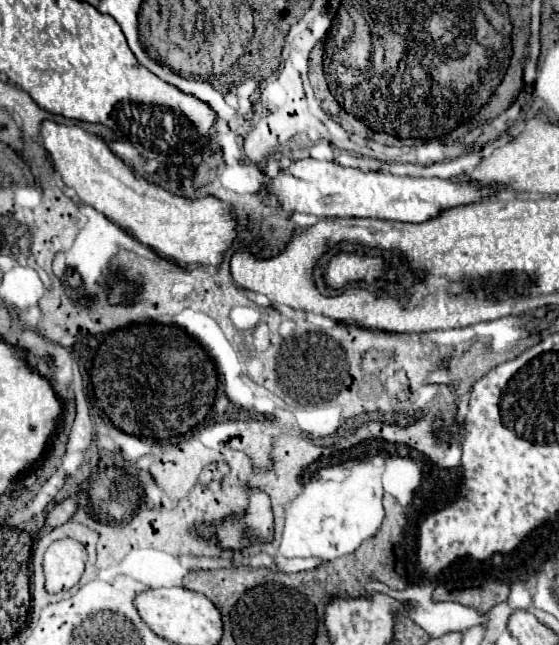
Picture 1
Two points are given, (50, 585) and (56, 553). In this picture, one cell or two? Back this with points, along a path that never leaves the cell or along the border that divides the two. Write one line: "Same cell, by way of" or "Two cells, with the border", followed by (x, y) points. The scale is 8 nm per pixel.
Same cell, by way of (53, 569)

